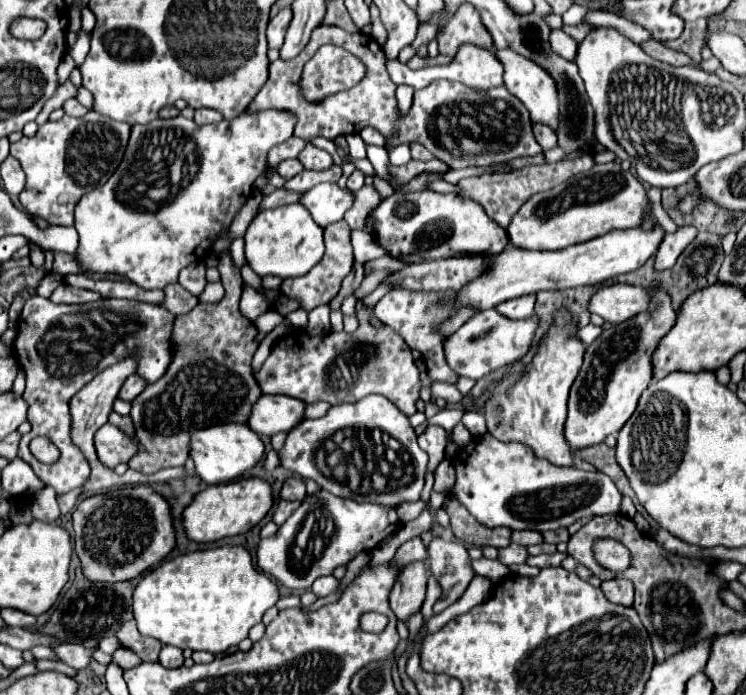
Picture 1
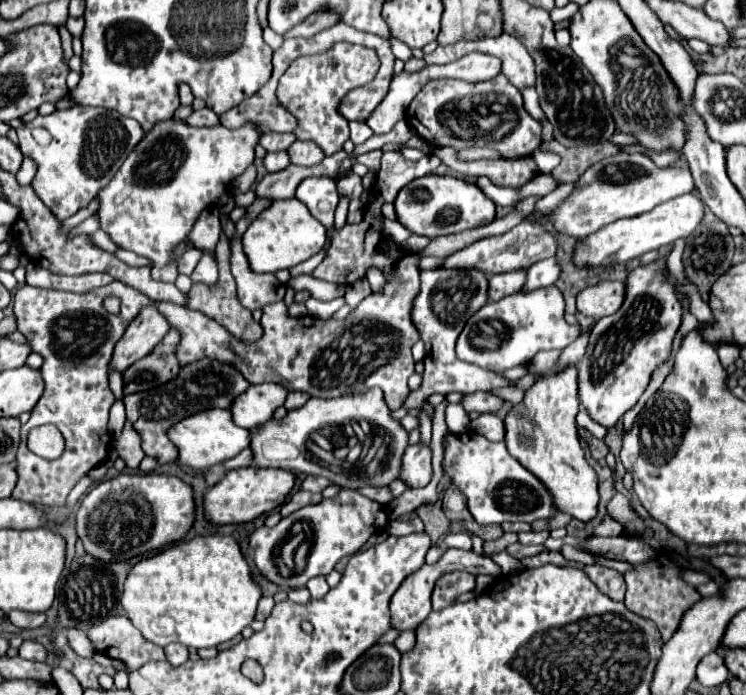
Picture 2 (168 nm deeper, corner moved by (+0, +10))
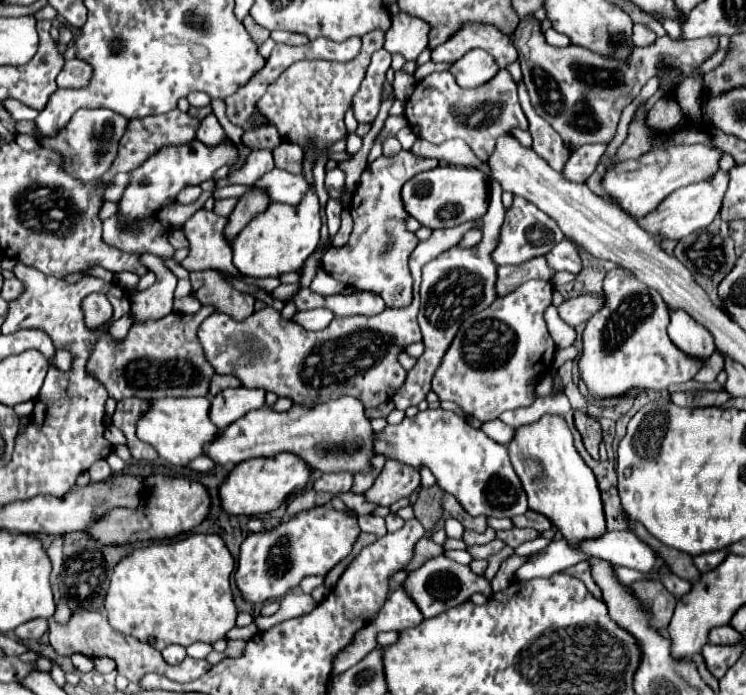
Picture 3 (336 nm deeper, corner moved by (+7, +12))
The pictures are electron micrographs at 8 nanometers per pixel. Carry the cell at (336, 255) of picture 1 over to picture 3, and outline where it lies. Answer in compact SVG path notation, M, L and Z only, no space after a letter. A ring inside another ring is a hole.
M401 150L395 156L379 156L371 162L359 180L359 188L355 188L349 212L353 214L355 226L351 238L341 248L331 248L323 258L323 270L341 280L341 284L355 286L359 290L371 290L381 294L387 308L401 308L411 304L411 272L407 266L407 258L417 246L417 238L413 232L405 228L407 212L401 204L401 186L405 180L413 178L423 170L431 170L437 166L433 158L417 158L407 150ZM363 198L379 198L379 204L363 204Z

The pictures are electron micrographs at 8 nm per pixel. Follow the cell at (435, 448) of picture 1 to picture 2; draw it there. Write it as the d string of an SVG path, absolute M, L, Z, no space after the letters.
M424 444L408 446L404 450L402 466L400 466L400 480L408 488L424 488L432 480L432 464L430 464L432 452Z

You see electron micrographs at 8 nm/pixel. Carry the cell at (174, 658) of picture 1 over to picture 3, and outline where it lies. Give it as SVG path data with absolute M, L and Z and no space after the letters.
M173 644L173 646L167 646L163 652L163 658L169 662L169 664L179 664L187 654L185 654L185 648L181 648L181 646L177 646L177 644Z

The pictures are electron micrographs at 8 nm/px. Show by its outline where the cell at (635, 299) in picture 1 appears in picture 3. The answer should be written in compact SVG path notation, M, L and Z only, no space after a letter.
M581 294L577 298L565 300L557 310L559 316L569 324L569 326L579 326L585 324L591 316L595 316L601 308L605 306L605 296L597 294Z

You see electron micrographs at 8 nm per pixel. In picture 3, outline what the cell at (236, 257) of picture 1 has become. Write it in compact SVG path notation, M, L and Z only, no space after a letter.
M227 198L220 199L215 202L215 214L219 214L219 216L229 216L231 212L233 212L238 199L237 198Z

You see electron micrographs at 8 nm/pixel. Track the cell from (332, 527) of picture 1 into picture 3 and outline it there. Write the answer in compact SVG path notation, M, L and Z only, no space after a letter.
M329 504L303 510L281 522L277 528L249 534L241 544L241 556L237 564L235 582L249 602L265 602L283 598L291 588L295 588L305 576L321 574L325 576L337 562L351 554L361 528L357 524L355 512L335 510Z

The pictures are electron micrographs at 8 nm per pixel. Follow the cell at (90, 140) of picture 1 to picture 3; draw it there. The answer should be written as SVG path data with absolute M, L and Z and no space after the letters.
M79 110L73 114L73 118L67 122L67 126L57 132L55 136L39 136L39 130L33 120L21 120L17 122L17 132L19 134L29 134L35 136L39 146L55 150L61 154L61 168L81 182L95 182L99 180L115 162L117 152L119 152L119 140L123 138L127 128L127 118L121 114L115 114L111 110Z

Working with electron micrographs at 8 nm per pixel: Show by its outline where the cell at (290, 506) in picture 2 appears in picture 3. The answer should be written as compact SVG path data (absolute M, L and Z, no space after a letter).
M305 490L305 492L301 492L301 494L297 494L293 500L291 500L291 504L287 506L287 514L289 516L293 516L293 514L297 514L297 512L301 512L301 510L309 510L309 508L313 508L315 506L315 490Z

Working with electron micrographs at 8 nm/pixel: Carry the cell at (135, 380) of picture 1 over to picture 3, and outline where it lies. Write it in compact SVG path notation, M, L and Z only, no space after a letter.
M201 308L197 314L177 314L149 322L133 324L127 338L121 344L109 342L109 336L103 336L89 358L89 372L93 372L107 388L109 396L115 400L141 396L149 400L167 398L167 396L207 396L209 376L213 368L203 358L201 346L197 344L197 328L213 308Z

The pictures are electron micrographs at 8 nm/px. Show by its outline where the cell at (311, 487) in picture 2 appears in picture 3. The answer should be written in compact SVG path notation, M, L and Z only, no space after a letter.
M339 472L339 474L323 474L313 482L313 490L317 492L331 492L331 494L343 494L349 492L353 486L353 474Z

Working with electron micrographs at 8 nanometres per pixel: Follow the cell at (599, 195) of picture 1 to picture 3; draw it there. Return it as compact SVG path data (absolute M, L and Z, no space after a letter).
M693 144L693 146L669 146L669 148L663 148L663 150L651 150L647 152L645 156L639 156L637 160L617 160L617 162L611 162L605 170L605 176L601 178L601 186L603 190L607 192L607 196L611 200L615 200L615 204L627 212L631 218L639 220L641 216L649 214L653 208L657 208L657 204L661 200L665 200L671 192L683 188L683 186L689 186L689 184L695 184L695 182L701 182L705 178L709 178L711 174L715 174L719 170L717 162L719 162L719 156L721 156L721 150L713 150L713 148L707 148L703 144Z

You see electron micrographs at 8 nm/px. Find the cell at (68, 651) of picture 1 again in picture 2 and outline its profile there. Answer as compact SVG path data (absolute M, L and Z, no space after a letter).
M26 640L22 642L22 646L18 648L18 656L24 660L36 660L36 662L44 662L46 660L46 650L42 644L34 642L34 640Z

